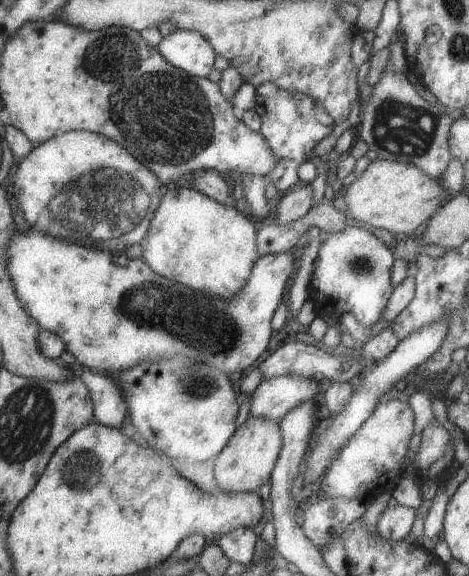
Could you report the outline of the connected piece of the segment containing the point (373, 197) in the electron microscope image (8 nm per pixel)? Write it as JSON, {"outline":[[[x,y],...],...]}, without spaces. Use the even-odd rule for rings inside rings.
{"outline":[[[387,159],[371,162],[362,176],[352,177],[339,187],[353,219],[388,230],[397,238],[413,235],[423,222],[434,218],[441,210],[447,193],[439,179],[429,176],[419,167]]]}

